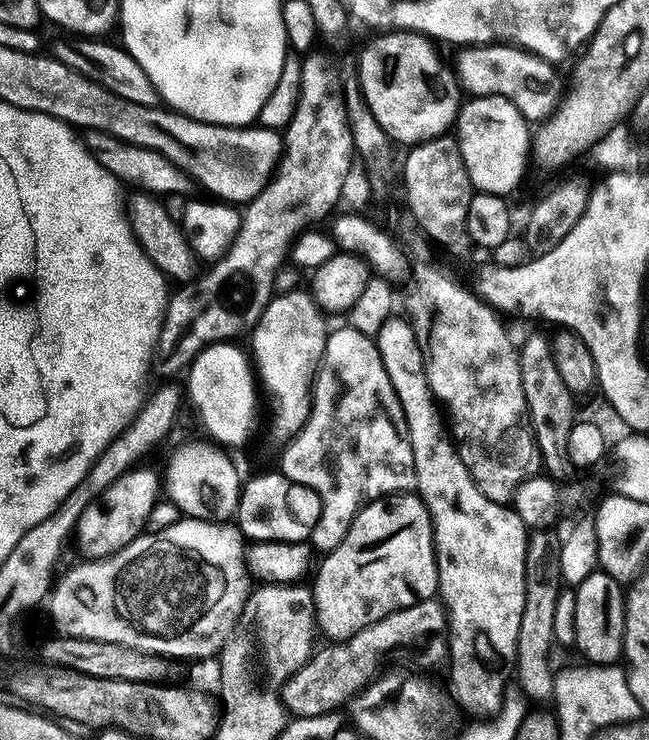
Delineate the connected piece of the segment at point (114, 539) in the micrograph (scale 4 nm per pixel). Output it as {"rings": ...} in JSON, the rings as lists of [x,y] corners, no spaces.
{"rings":[[[137,466],[131,472],[124,476],[118,477],[102,495],[95,500],[90,506],[86,506],[86,510],[81,514],[79,522],[76,524],[74,540],[80,543],[80,548],[88,558],[103,558],[114,555],[118,550],[122,550],[130,542],[134,542],[137,536],[145,531],[148,519],[150,518],[150,510],[154,510],[156,501],[162,496],[162,480],[152,468],[144,468],[145,466]]]}

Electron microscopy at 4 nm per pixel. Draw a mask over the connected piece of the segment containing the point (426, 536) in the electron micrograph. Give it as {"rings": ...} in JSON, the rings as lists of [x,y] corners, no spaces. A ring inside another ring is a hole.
{"rings":[[[415,491],[410,492],[393,492],[390,496],[382,496],[379,500],[371,500],[365,504],[360,512],[354,518],[350,530],[346,530],[346,538],[338,542],[338,546],[333,552],[327,553],[323,557],[320,569],[316,572],[316,584],[313,585],[313,599],[316,601],[316,617],[318,619],[318,628],[321,633],[328,635],[327,639],[332,642],[349,640],[358,630],[386,618],[386,614],[402,610],[406,606],[414,606],[420,600],[430,600],[437,595],[440,587],[438,578],[438,566],[436,565],[436,535],[432,533],[432,516],[428,512],[428,507],[424,505],[424,500]]]}

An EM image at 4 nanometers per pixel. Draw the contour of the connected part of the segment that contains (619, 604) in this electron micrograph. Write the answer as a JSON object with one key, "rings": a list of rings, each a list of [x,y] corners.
{"rings":[[[595,570],[577,585],[574,606],[575,647],[584,651],[588,664],[616,664],[624,655],[625,589],[603,570]]]}

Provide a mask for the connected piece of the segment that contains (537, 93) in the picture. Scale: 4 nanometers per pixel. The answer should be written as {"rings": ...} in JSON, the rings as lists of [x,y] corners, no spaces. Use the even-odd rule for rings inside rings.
{"rings":[[[491,42],[479,46],[466,46],[466,87],[463,91],[469,97],[473,96],[501,96],[506,98],[520,111],[529,122],[543,122],[560,107],[566,96],[566,84],[560,81],[560,76],[551,63],[525,51],[521,47],[508,42]]]}

